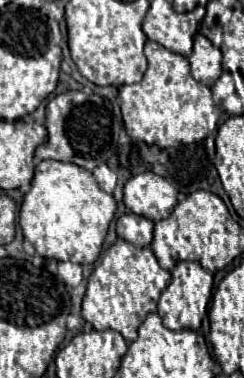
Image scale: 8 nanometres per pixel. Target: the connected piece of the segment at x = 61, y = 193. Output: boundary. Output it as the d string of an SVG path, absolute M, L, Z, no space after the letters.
M42 160L36 166L30 192L20 206L20 228L24 238L44 258L72 260L78 264L94 264L100 256L108 224L114 218L116 202L106 194L92 172L58 160Z

